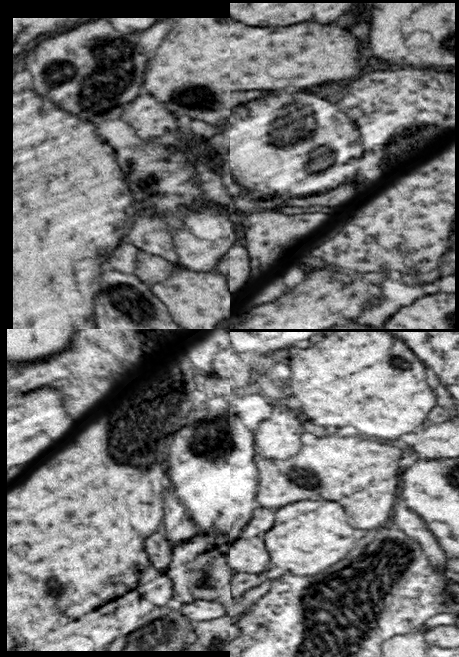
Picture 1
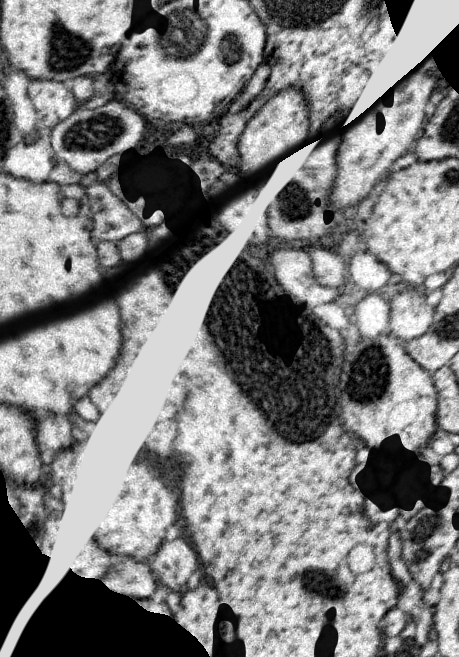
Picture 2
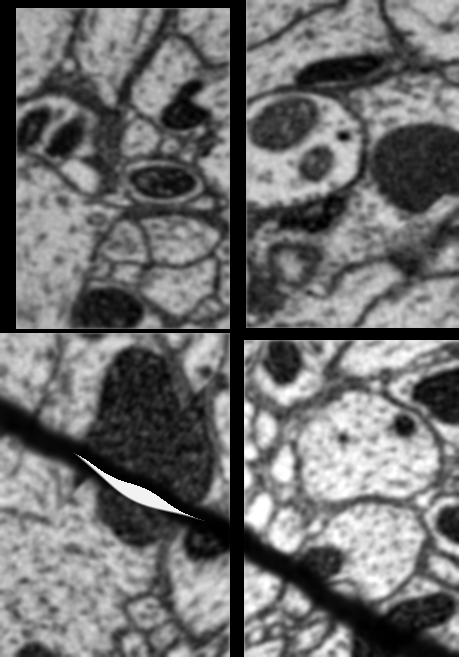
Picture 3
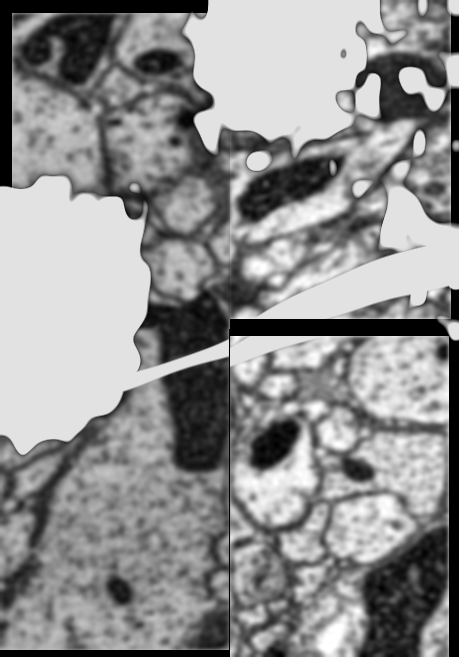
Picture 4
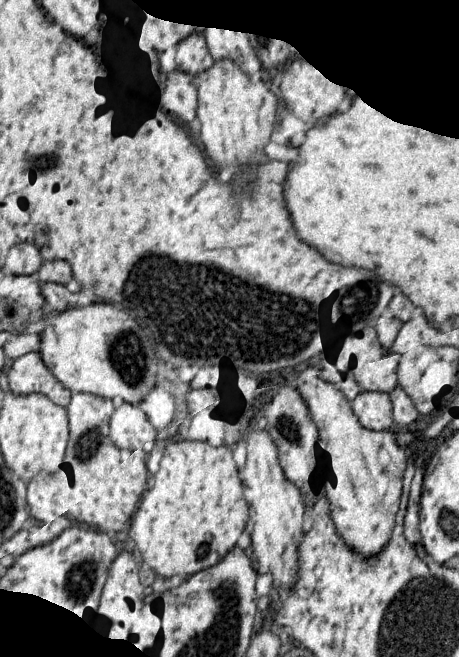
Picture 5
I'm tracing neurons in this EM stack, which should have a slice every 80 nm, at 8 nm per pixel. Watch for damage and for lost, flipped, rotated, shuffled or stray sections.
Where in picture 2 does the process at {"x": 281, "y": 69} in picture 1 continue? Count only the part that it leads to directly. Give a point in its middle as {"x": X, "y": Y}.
{"x": 47, "y": 31}

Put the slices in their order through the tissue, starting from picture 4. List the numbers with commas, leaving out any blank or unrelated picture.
4, 1, 5, 2, 3

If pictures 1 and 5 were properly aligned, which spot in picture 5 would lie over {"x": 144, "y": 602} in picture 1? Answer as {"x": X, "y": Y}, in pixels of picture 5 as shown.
{"x": 11, "y": 247}

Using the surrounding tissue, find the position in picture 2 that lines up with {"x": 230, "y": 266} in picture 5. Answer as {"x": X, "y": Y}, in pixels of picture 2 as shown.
{"x": 224, "y": 369}

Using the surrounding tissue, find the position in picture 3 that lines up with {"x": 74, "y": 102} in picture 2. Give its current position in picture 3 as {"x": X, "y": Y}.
{"x": 158, "y": 154}

